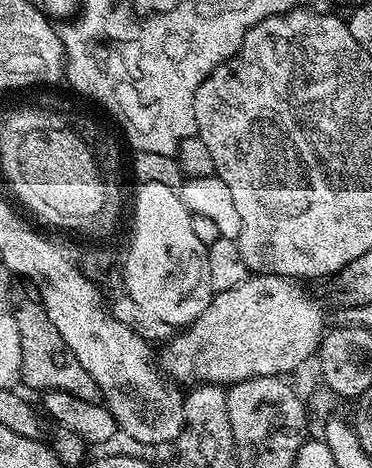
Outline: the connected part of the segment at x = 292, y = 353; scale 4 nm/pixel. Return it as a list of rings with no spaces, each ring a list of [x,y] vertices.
[[[249,275],[231,290],[215,293],[212,301],[198,314],[198,318],[183,330],[177,331],[159,349],[158,364],[169,380],[180,386],[218,384],[231,386],[259,376],[287,377],[287,372],[300,368],[317,355],[324,339],[326,323],[320,304],[303,288],[299,279],[290,276]]]

